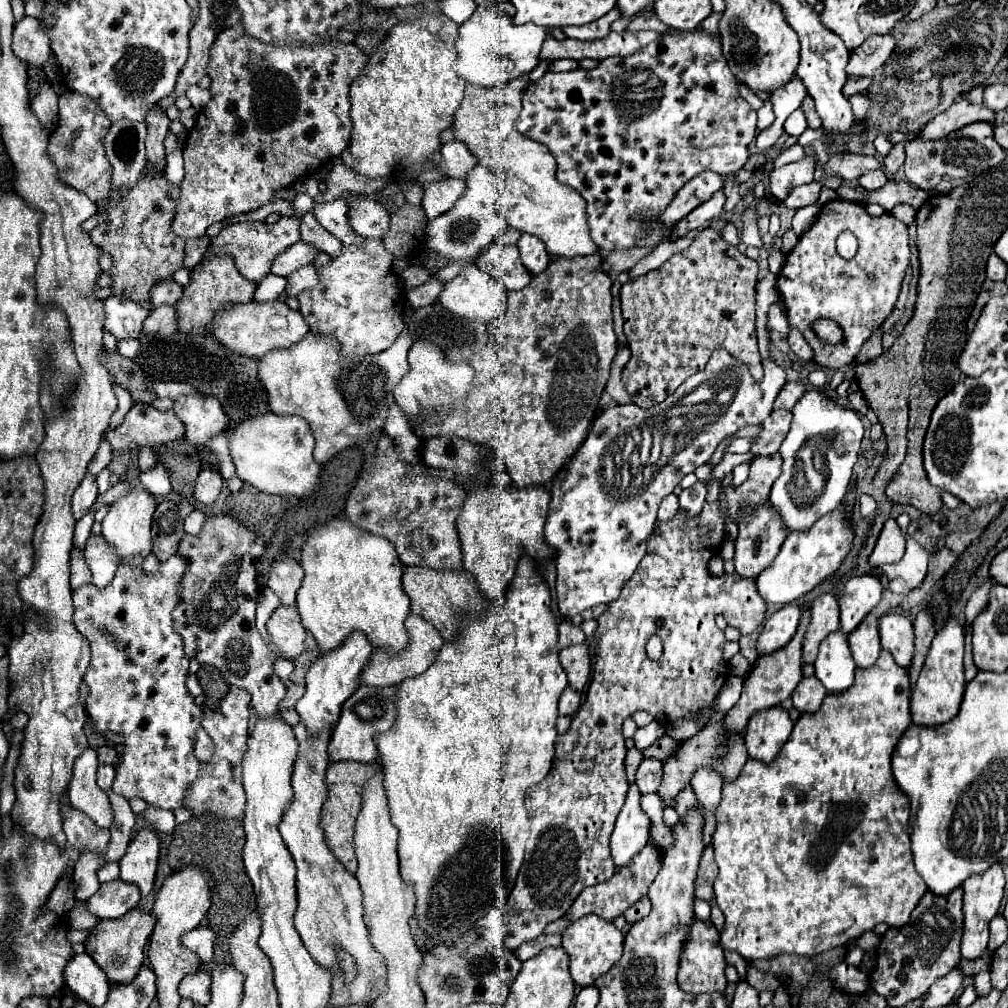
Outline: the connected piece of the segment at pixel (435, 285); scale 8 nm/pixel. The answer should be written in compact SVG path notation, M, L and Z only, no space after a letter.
M431 277L429 283L425 283L421 287L415 287L413 291L409 291L407 299L409 299L409 303L411 303L413 309L421 309L425 305L431 305L439 297L441 289L443 289L443 283L439 283L435 277Z

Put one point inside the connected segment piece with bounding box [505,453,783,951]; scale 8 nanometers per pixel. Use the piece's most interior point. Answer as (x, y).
(672, 595)

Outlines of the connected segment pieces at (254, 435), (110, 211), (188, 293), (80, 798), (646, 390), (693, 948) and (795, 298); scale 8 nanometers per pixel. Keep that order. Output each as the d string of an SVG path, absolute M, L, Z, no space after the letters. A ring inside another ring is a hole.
M265 413L259 417L245 417L233 421L225 431L237 477L251 483L269 495L295 495L303 497L309 493L319 477L321 467L313 459L313 435L309 425L301 417Z
M145 167L139 181L125 193L111 191L107 199L99 201L99 225L89 233L93 243L113 257L113 293L121 293L131 301L149 307L149 289L183 267L185 239L171 229L175 205L179 199L179 185L167 181L165 171Z
M215 255L209 259L203 259L193 271L191 281L183 289L183 297L177 303L177 315L179 315L179 331L203 335L207 331L207 325L213 319L213 313L221 309L227 303L249 303L253 299L253 293L257 289L257 283L245 279L239 269L235 267L235 261L231 255Z
M87 747L75 761L73 779L69 783L69 801L75 809L87 813L99 827L109 829L113 825L113 809L105 791L101 791L95 783L97 767L97 751Z
M707 227L693 237L693 243L667 259L659 269L649 271L621 287L621 311L623 311L623 331L631 347L631 359L623 369L623 385L643 409L661 403L669 393L673 393L687 377L703 369L715 349L725 349L735 359L741 359L751 377L761 381L763 365L757 349L755 335L755 285L757 285L757 263L747 259L737 247L729 247L717 229Z
M693 919L687 931L687 939L681 949L681 963L679 963L679 987L687 993L711 993L711 991L725 991L727 979L725 979L725 957L723 949L717 947L719 931L711 921Z
M833 199L821 207L815 223L785 255L785 263L777 277L777 291L779 297L785 299L787 319L803 333L805 341L807 325L819 317L835 319L843 329L845 341L837 347L823 345L821 341L807 341L815 351L815 363L837 371L857 357L867 337L893 313L909 265L911 249L905 223L889 213L871 217L861 203L845 199ZM843 231L851 231L859 241L857 255L851 261L841 261L835 249L835 241Z

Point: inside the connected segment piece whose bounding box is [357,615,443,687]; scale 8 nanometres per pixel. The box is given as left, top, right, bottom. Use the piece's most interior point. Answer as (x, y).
(383, 669)

